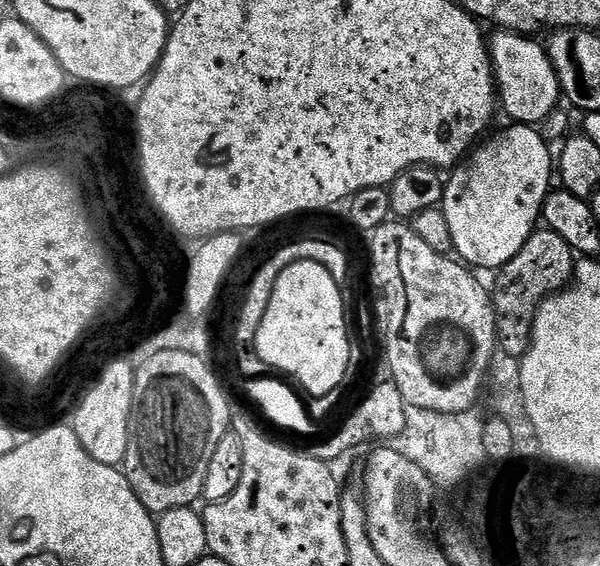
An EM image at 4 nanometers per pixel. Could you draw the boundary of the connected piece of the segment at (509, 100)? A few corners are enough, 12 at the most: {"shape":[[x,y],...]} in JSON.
{"shape":[[497,29],[490,38],[498,106],[544,124],[562,102],[547,49]]}

